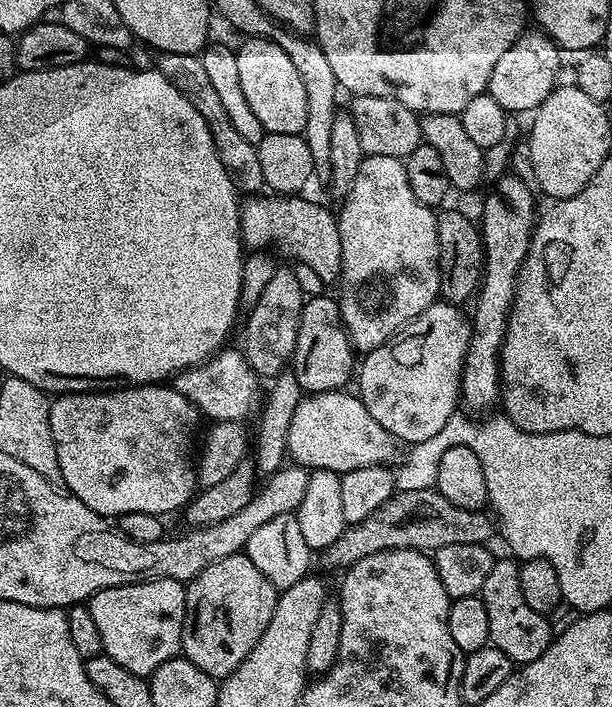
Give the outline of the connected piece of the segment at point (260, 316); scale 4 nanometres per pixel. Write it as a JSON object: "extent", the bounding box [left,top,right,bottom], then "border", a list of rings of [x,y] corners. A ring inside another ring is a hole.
{"extent":[242,267,306,378],"border":[[[277,267],[266,284],[260,300],[249,309],[242,351],[247,363],[259,377],[274,378],[282,372],[296,350],[298,322],[306,297],[291,268]]]}

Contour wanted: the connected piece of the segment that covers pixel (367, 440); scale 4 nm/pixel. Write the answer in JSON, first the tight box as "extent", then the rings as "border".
{"extent":[288,390,397,474],"border":[[[348,390],[305,395],[290,418],[288,456],[301,468],[343,474],[355,468],[388,466],[397,459],[396,447],[396,437],[378,426],[359,395],[351,396]]]}

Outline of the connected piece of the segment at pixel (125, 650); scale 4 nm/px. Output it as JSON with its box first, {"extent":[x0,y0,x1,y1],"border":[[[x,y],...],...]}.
{"extent":[87,580,186,677],"border":[[[147,580],[141,584],[123,584],[117,588],[98,590],[92,599],[87,601],[90,618],[98,626],[102,638],[103,655],[110,657],[118,666],[126,666],[130,674],[151,677],[162,662],[173,659],[181,651],[180,639],[184,633],[184,611],[186,610],[186,588],[178,580]]]}

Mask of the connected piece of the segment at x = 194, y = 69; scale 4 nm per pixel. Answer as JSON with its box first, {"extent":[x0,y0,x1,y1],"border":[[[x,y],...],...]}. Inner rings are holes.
{"extent":[156,52,265,196],"border":[[[164,52],[157,55],[158,62],[156,68],[182,90],[184,97],[192,106],[198,110],[202,118],[207,122],[207,128],[211,132],[212,141],[215,142],[216,152],[219,154],[221,162],[227,166],[232,179],[235,180],[237,189],[245,195],[252,196],[261,193],[265,187],[265,179],[262,175],[262,166],[259,165],[256,145],[246,142],[238,130],[229,120],[229,115],[222,107],[218,94],[215,93],[214,86],[211,85],[210,78],[207,77],[206,68],[202,65],[200,56],[196,54],[174,54],[173,52]]]}

